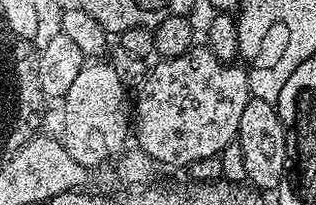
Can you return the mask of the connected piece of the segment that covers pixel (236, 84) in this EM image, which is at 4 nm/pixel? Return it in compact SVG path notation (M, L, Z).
M205 45L157 62L147 70L136 91L138 104L132 107L137 146L163 168L185 169L194 161L221 155L224 145L237 140L244 105L252 97L245 66L220 61Z

